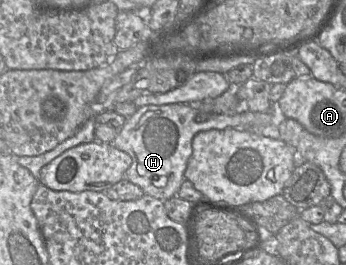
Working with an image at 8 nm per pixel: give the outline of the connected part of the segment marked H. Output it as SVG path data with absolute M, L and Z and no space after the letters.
M176 103L167 105L146 105L139 107L134 115L126 119L124 126L119 130L112 144L117 149L124 151L132 158L132 164L125 173L125 178L139 186L144 194L166 201L178 194L185 179L184 173L188 161L192 155L192 140L196 134L212 129L223 130L234 128L240 131L248 131L260 134L261 130L271 125L273 116L271 113L246 111L234 115L201 113L197 106L189 103Z

